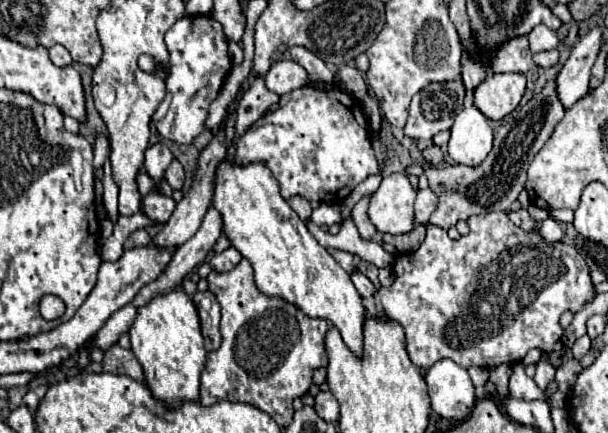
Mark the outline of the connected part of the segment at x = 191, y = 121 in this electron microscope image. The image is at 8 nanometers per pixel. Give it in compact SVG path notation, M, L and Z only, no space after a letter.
M186 16L166 32L166 46L170 50L170 74L166 78L166 98L152 116L156 130L174 142L192 144L194 138L206 130L208 108L222 90L222 84L232 68L228 52L228 38L222 24L212 16Z

